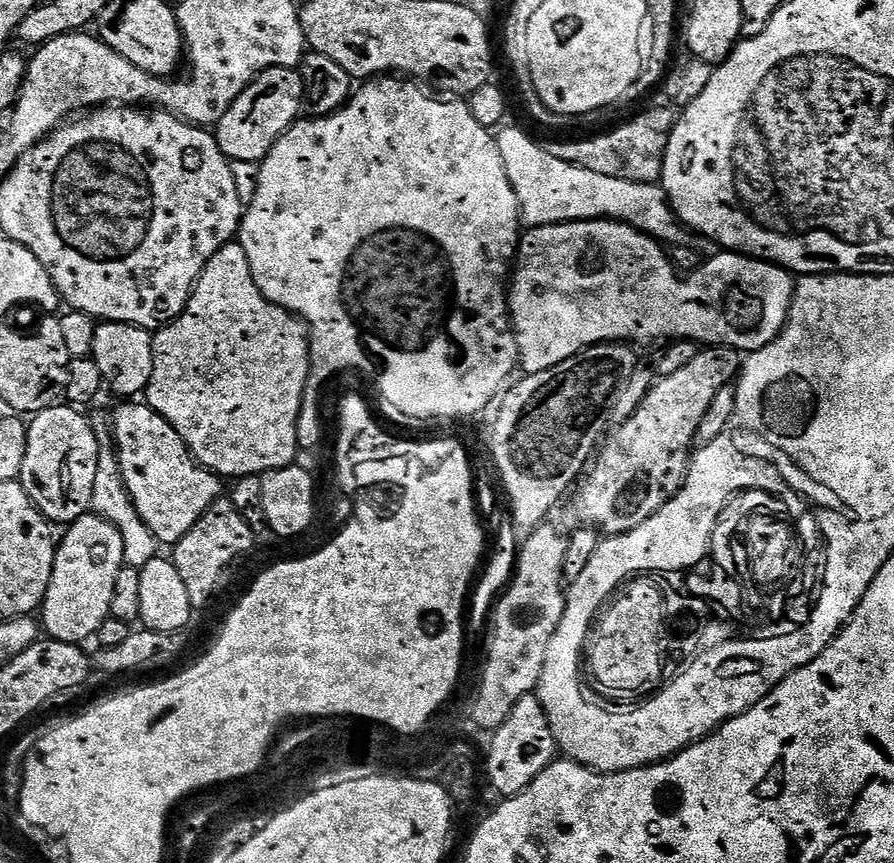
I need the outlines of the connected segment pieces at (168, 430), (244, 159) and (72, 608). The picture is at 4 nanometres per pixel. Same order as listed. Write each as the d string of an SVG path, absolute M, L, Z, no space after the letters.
M124 402L116 412L116 417L112 420L112 428L116 431L116 445L114 451L120 458L120 469L124 478L124 485L130 494L138 514L154 538L164 546L175 546L206 514L216 500L221 499L220 484L221 477L209 468L203 468L192 455L188 444L174 430L174 426L162 414L158 414L146 402Z
M268 68L242 95L226 110L226 114L215 125L214 135L216 141L220 143L220 149L228 157L229 161L239 162L241 164L256 164L263 161L268 155L268 151L282 139L288 132L288 129L301 119L305 111L304 106L304 77L294 68Z
M89 514L67 525L68 532L59 541L56 550L56 561L50 578L50 586L46 590L46 598L42 605L44 620L42 628L51 639L61 640L67 644L83 645L84 640L91 641L96 631L102 626L102 622L108 619L112 611L112 599L114 598L114 582L118 582L118 574L124 563L124 542L122 534L109 520L103 520L98 515Z

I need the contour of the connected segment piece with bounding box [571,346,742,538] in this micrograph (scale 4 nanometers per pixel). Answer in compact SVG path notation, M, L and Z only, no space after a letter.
M708 346L696 355L690 366L682 366L682 370L677 372L668 372L665 380L664 377L657 379L646 394L642 406L638 406L636 413L619 425L620 429L616 433L613 431L603 441L594 463L583 473L575 489L576 497L575 492L571 497L572 512L580 519L579 523L611 538L625 536L627 532L648 523L650 518L661 515L685 487L688 469L694 460L692 448L696 444L698 428L702 426L702 418L706 418L706 410L710 410L710 402L714 402L714 394L729 387L741 371L742 356L735 348Z

